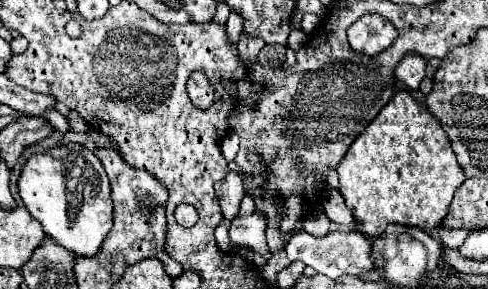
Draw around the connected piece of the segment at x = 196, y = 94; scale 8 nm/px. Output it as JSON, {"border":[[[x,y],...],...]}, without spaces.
{"border":[[[192,73],[188,83],[186,83],[186,91],[190,101],[198,107],[198,109],[210,109],[214,103],[214,87],[210,85],[208,77],[204,73]]]}

